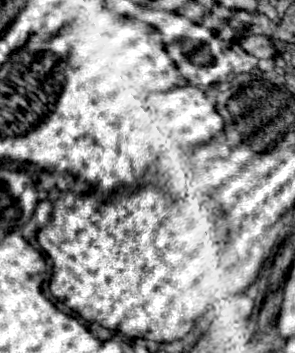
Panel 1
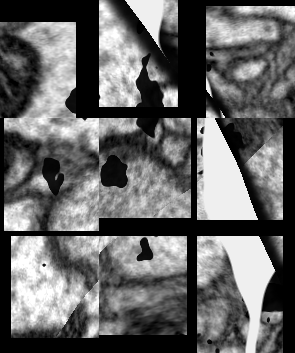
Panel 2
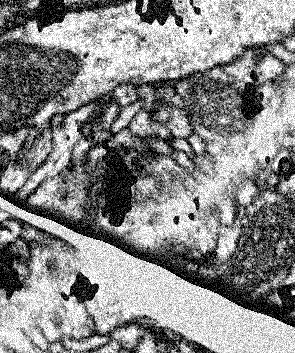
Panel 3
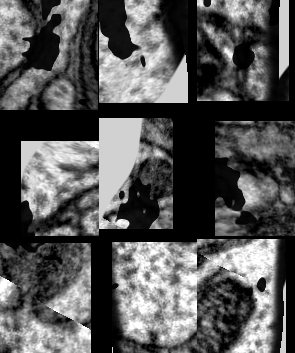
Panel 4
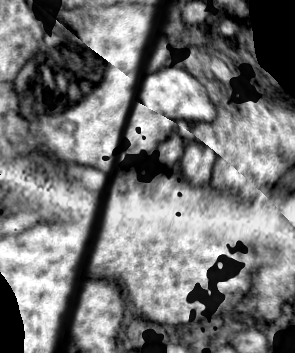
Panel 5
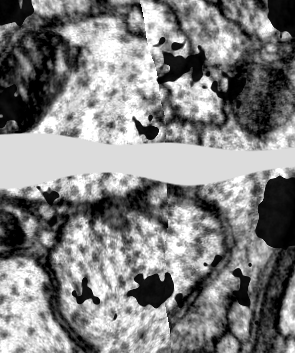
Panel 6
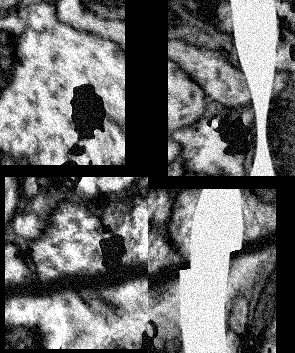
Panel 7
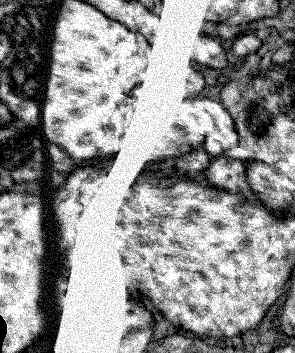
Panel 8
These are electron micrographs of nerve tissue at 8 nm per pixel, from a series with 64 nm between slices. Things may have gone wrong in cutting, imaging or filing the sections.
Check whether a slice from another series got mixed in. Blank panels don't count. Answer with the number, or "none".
3

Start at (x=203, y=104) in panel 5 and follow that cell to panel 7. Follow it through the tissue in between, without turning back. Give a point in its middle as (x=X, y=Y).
(x=212, y=148)

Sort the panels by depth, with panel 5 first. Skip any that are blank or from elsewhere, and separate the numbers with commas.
5, 8, 2, 7, 6, 1, 4

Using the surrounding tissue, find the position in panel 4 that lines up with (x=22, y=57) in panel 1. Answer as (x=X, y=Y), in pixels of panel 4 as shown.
(x=215, y=280)

